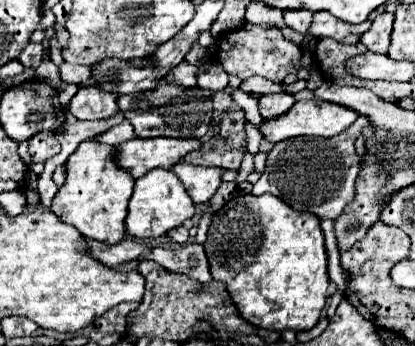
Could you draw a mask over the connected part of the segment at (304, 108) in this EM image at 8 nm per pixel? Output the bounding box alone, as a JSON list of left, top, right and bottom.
[258,98,358,144]

